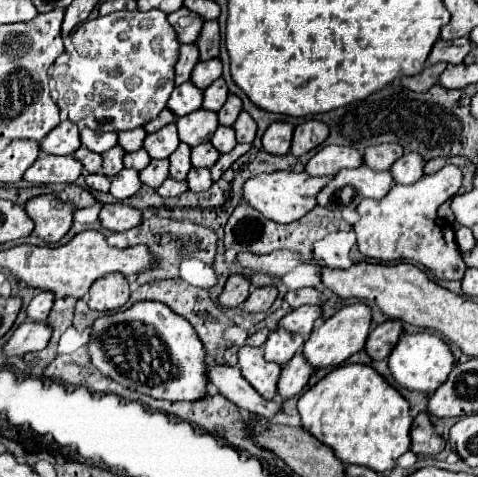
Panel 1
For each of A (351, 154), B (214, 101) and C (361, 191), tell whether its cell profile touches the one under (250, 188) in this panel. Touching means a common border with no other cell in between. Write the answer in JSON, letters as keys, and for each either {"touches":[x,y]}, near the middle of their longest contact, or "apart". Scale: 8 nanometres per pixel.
{"A":{"touches":[314,175]},"B":"apart","C":{"touches":[321,190]}}

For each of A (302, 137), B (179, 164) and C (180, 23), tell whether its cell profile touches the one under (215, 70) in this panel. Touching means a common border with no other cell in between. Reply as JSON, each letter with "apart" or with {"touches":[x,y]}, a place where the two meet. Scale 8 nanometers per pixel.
{"A":"apart","B":"apart","C":"apart"}

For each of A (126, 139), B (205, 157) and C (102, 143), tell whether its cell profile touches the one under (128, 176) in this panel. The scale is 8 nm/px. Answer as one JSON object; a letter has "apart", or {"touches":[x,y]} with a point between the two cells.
{"A":"apart","B":"apart","C":"apart"}

